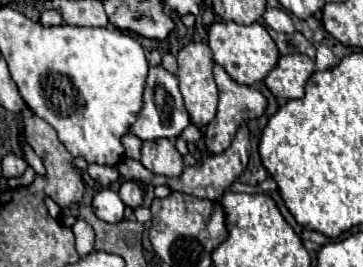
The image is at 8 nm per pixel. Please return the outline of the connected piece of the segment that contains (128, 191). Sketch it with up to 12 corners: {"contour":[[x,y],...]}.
{"contour":[[122,182],[120,198],[126,206],[142,206],[142,188]]}

